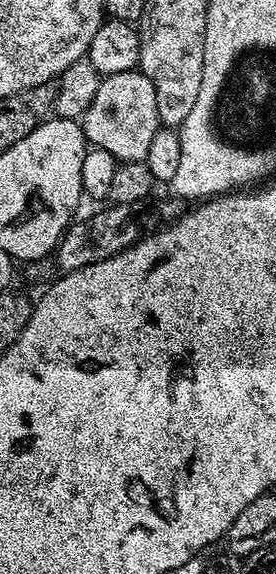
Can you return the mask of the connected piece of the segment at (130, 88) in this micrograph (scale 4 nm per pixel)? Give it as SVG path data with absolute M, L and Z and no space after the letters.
M138 69L120 71L116 75L103 77L92 103L88 103L88 111L84 111L80 119L80 124L87 142L93 148L108 151L108 155L112 155L120 163L145 161L148 147L151 146L152 139L160 128L156 107L156 87L152 87L152 79L148 79L148 75L144 75Z

